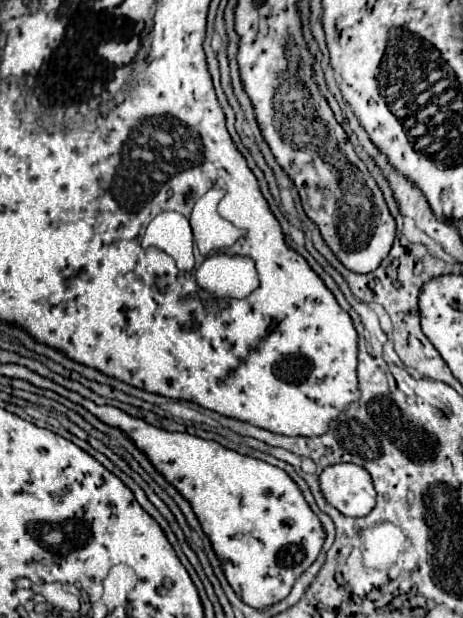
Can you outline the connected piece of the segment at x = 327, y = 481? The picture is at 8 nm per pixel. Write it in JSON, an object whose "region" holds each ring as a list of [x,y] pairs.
{"region":[[[354,463],[330,465],[320,475],[326,501],[348,517],[364,517],[376,505],[376,489],[368,471]]]}

